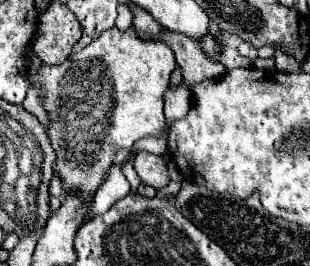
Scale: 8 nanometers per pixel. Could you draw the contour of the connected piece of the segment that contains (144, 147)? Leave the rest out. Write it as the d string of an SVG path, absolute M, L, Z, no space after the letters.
M165 131L161 137L147 137L147 139L141 139L135 147L133 147L133 153L139 153L139 151L151 151L155 155L163 155L167 151L167 133Z

